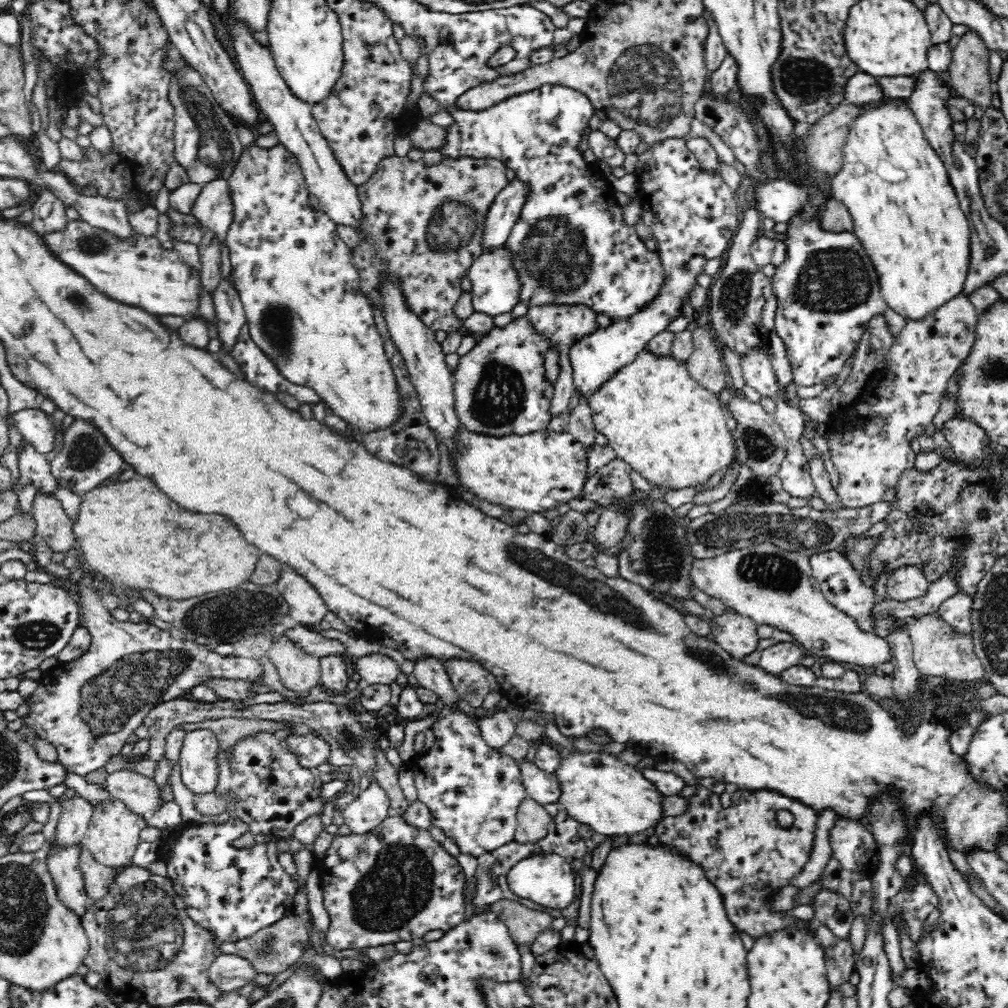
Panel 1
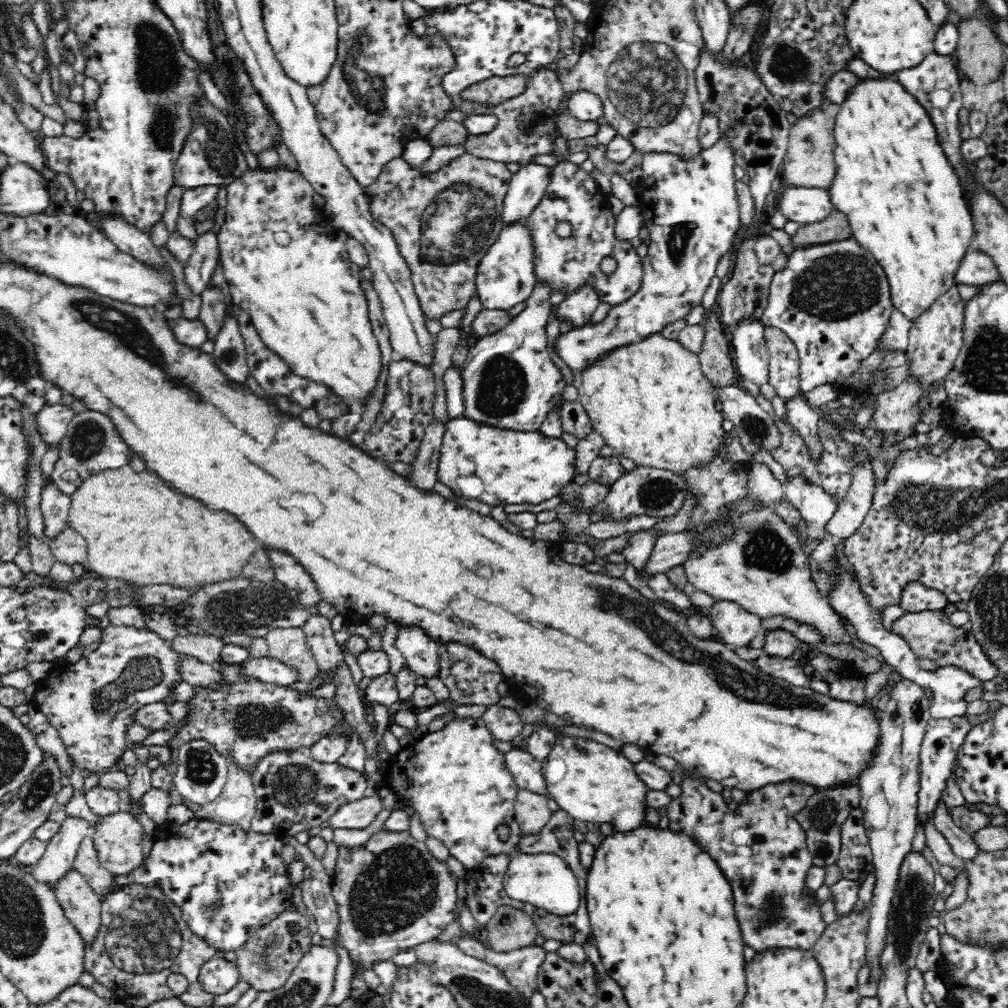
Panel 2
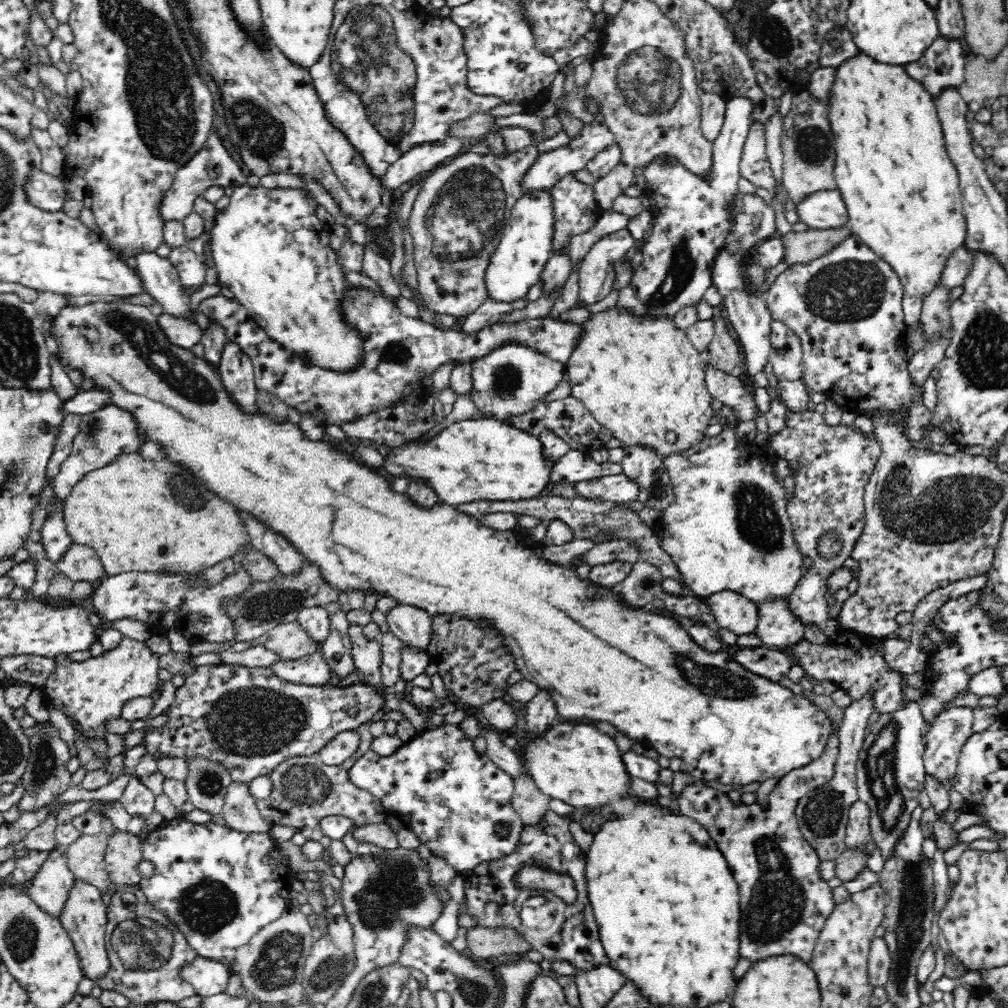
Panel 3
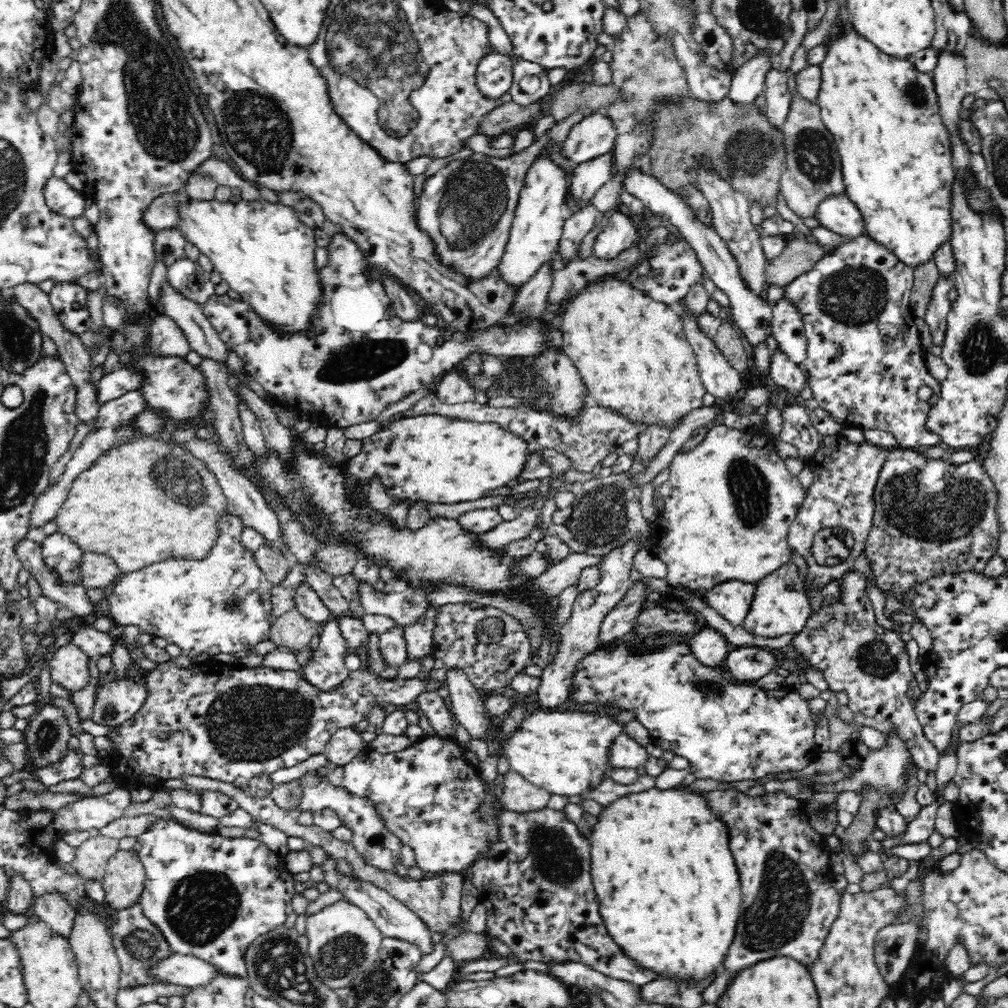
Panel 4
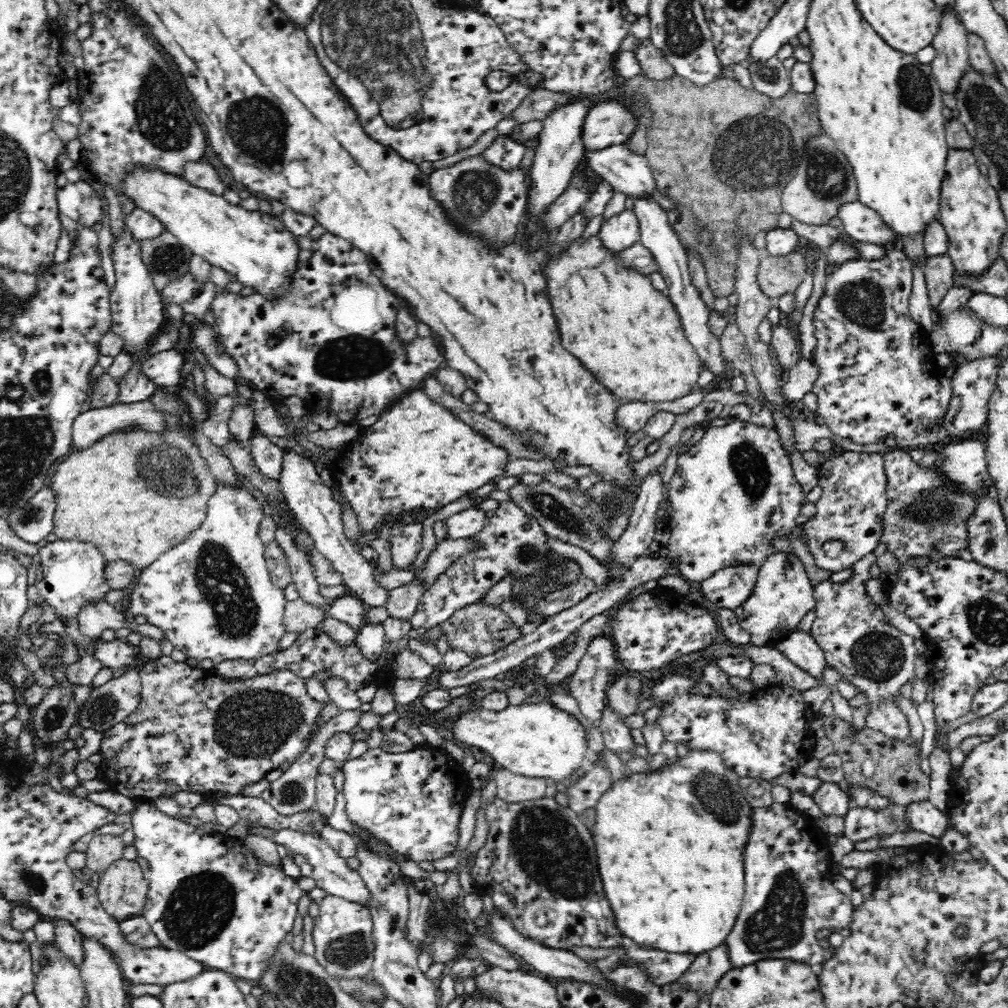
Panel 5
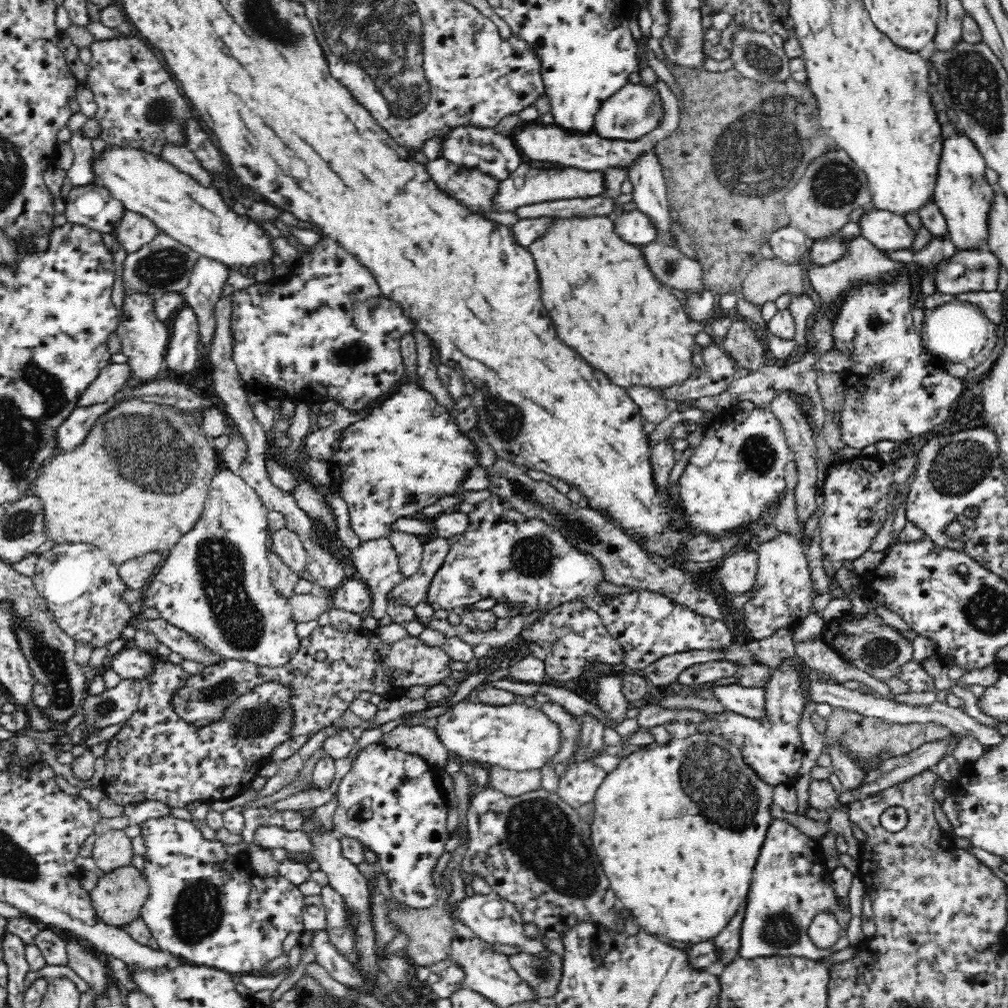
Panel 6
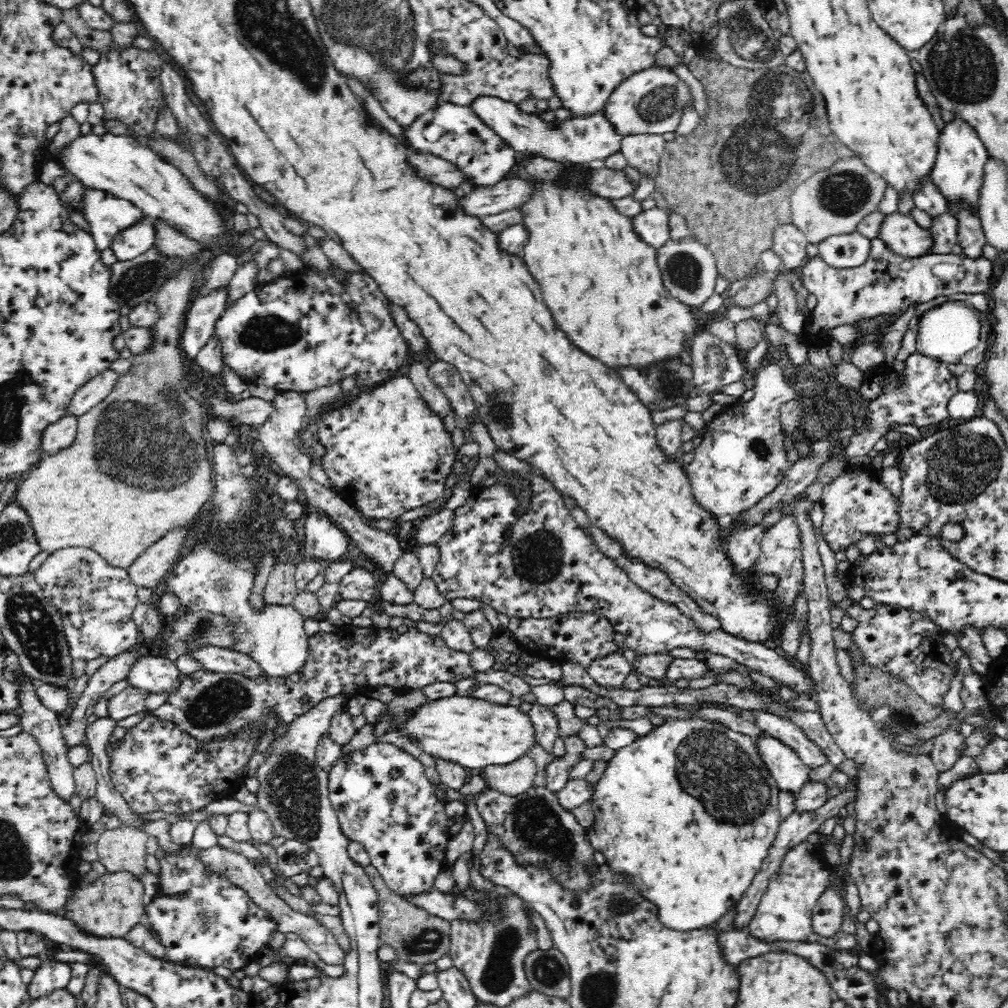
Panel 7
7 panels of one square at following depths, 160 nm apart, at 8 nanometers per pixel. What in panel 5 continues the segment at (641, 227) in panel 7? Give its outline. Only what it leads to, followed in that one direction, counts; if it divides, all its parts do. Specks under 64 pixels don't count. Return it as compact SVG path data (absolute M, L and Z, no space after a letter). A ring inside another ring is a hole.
M624 210L608 218L599 230L604 245L620 252L640 242L640 223L633 210Z

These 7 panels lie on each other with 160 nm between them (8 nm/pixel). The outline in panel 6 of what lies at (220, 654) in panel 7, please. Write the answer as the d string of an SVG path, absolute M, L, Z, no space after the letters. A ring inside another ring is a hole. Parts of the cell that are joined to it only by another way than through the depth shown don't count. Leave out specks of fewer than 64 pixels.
M136 617L132 621L132 626L137 628L147 628L162 644L166 645L170 651L180 654L186 660L200 662L206 667L220 665L224 658L217 656L210 648L207 648L202 639L195 638L192 634L177 628L174 624L163 619L140 620Z

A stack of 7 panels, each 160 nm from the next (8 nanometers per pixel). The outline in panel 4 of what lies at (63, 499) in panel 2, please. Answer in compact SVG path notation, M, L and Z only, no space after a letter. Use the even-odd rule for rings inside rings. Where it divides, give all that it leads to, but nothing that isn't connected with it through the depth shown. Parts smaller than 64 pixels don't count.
M47 535L41 542L44 566L55 574L60 585L82 585L82 568L85 550L66 535Z

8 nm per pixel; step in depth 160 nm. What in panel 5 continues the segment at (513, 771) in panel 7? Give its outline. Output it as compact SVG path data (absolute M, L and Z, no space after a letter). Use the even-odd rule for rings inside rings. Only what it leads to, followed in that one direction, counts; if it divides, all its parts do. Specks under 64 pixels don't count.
M495 767L492 777L496 782L496 794L506 802L524 802L546 796L544 778L530 778Z

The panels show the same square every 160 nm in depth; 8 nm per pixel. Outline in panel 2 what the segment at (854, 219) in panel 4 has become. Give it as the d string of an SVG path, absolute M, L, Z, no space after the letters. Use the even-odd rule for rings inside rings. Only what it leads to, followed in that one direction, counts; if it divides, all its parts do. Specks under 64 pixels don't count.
M794 187L784 192L778 209L788 221L800 225L824 222L837 210L828 189Z

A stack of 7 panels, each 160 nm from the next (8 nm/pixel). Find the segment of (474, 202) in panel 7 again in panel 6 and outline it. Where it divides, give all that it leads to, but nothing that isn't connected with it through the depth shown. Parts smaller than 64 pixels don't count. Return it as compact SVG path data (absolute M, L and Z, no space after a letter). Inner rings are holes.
M522 163L506 180L499 183L492 195L492 207L498 213L513 212L520 206L567 200L590 199L606 194L607 181L604 171L580 170L567 168L532 168L532 165Z

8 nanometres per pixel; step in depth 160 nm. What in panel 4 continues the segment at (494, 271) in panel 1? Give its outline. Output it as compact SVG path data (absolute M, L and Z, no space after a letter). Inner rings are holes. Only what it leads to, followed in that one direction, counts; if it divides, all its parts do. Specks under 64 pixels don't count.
M550 142L544 154L538 156L528 170L525 186L520 193L520 201L515 213L515 220L510 230L510 238L506 244L506 252L497 266L503 278L512 284L522 286L536 274L535 270L550 258L559 246L563 234L563 226L567 214L565 213L567 190L571 182L571 175L566 168L552 160L552 144L556 144L558 156L563 155L563 144ZM560 146L560 148L558 148Z

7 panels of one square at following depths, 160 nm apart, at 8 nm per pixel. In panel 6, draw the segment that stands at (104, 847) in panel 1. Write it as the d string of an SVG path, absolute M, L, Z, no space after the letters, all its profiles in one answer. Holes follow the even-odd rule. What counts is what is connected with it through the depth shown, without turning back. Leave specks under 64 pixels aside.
M133 864L116 868L98 879L94 889L89 892L89 900L96 917L108 926L124 927L141 918L141 909L149 895L149 884L143 873Z

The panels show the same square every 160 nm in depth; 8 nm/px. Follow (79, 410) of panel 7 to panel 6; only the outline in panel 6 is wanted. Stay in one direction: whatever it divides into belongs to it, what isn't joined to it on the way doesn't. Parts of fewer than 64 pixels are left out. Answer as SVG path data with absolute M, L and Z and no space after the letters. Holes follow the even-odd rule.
M112 363L105 366L78 397L76 407L84 408L86 406L111 401L122 388L126 387L128 378L128 363Z

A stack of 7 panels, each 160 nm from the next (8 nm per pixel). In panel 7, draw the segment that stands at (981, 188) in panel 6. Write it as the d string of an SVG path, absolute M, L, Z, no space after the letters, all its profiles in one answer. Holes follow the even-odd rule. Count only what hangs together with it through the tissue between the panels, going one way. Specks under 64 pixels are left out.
M956 118L947 122L939 132L937 158L930 172L932 179L948 202L972 202L978 210L984 164L989 157L983 139L979 138L976 129L970 123Z

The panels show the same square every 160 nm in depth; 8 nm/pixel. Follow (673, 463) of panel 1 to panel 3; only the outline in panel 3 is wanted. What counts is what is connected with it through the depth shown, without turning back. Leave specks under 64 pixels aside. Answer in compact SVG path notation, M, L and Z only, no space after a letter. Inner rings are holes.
M617 302L615 306L608 308L608 310L602 310L602 312L590 311L590 316L579 325L581 326L581 332L577 335L576 344L564 364L565 372L568 374L571 395L580 399L588 407L592 415L598 419L599 424L613 431L615 438L621 441L622 447L644 443L654 447L660 453L660 457L664 458L668 454L689 449L694 443L704 438L704 432L710 426L709 420L712 417L712 398L707 391L704 380L705 354L692 345L685 329L676 326L673 315L636 314L634 310L626 309L626 307L618 305Z

